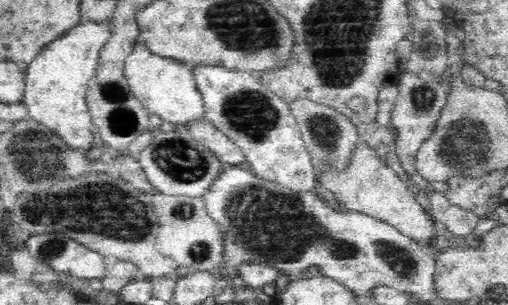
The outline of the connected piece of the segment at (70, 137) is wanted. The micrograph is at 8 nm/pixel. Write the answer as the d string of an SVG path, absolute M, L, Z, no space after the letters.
M83 19L75 28L68 30L60 39L53 40L38 54L37 59L29 64L25 72L25 91L22 101L29 111L28 116L57 134L67 147L81 154L99 144L92 118L87 107L87 84L93 78L99 51L109 38L109 21L95 24Z

